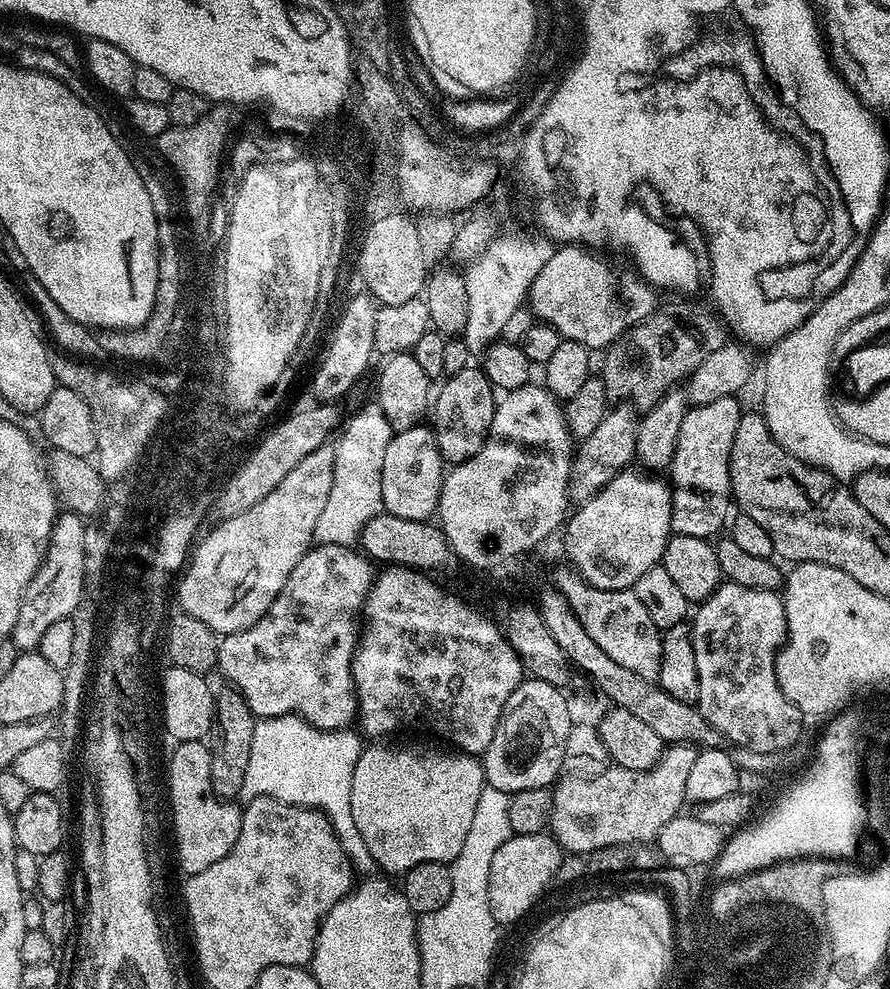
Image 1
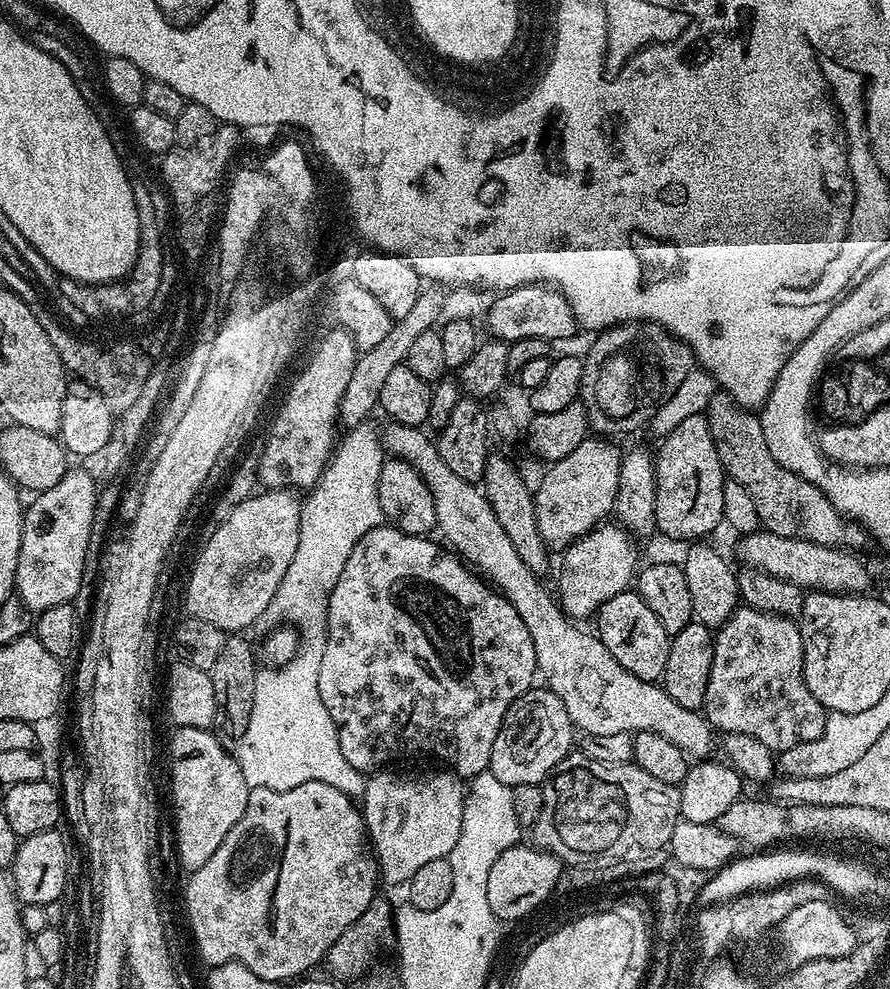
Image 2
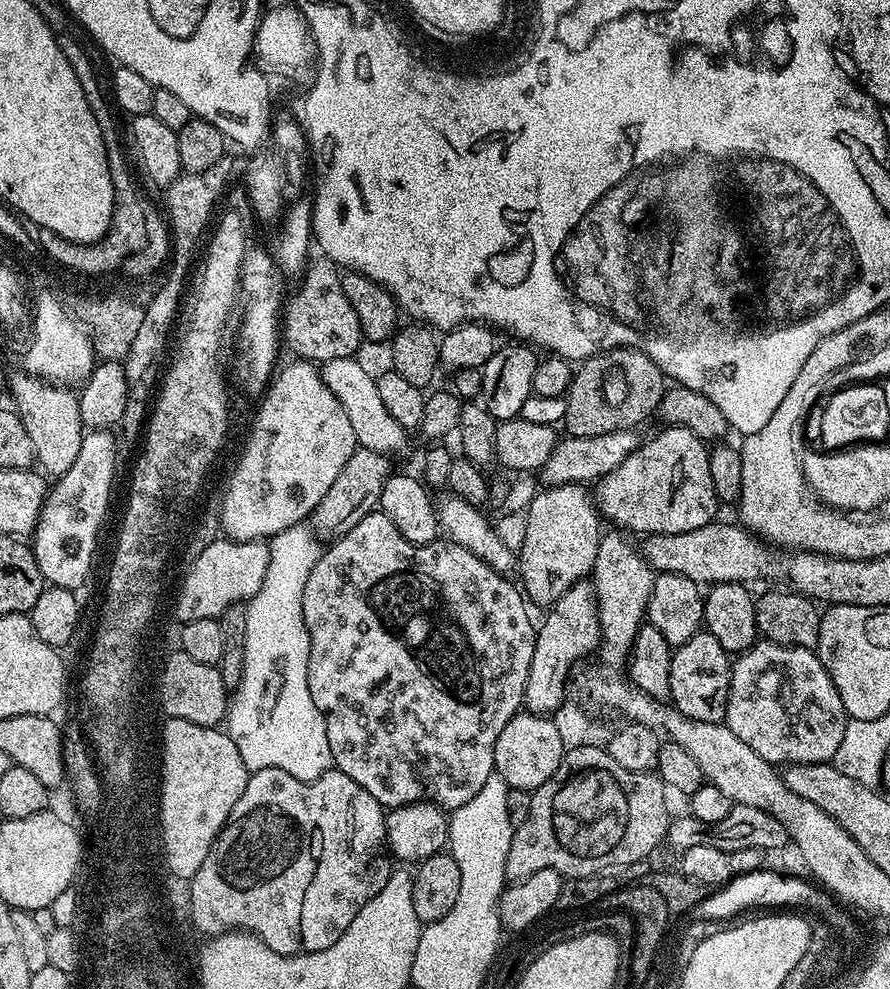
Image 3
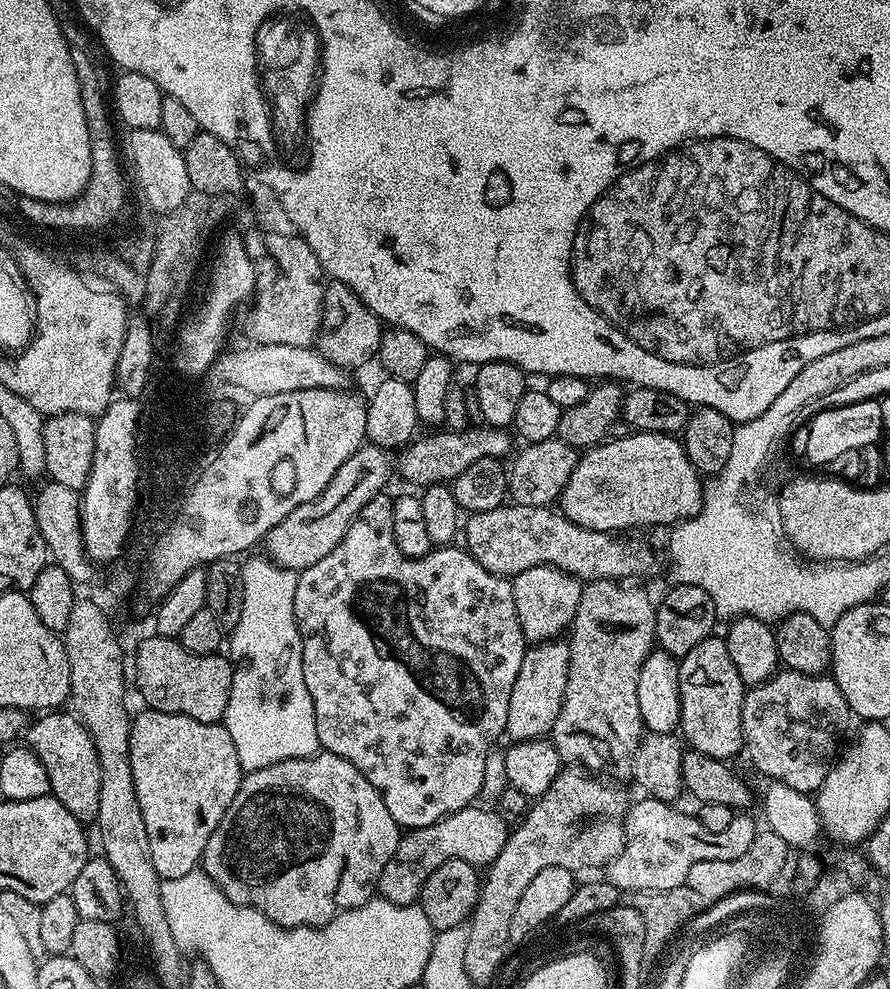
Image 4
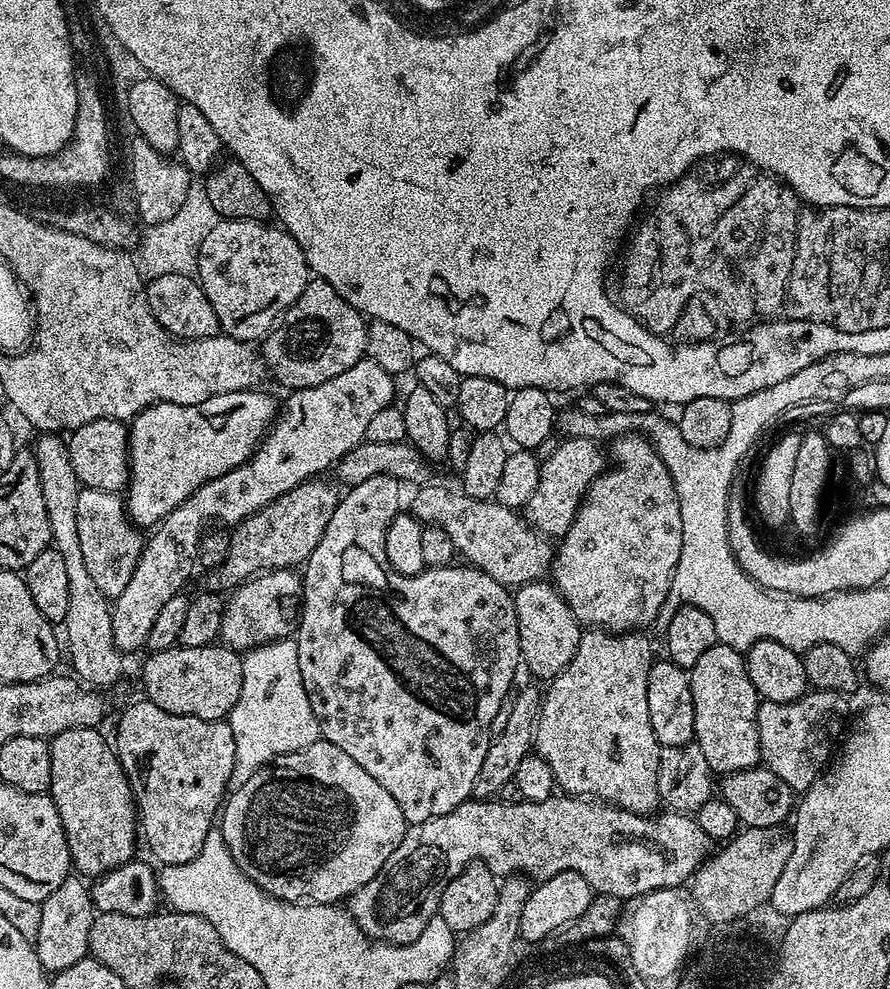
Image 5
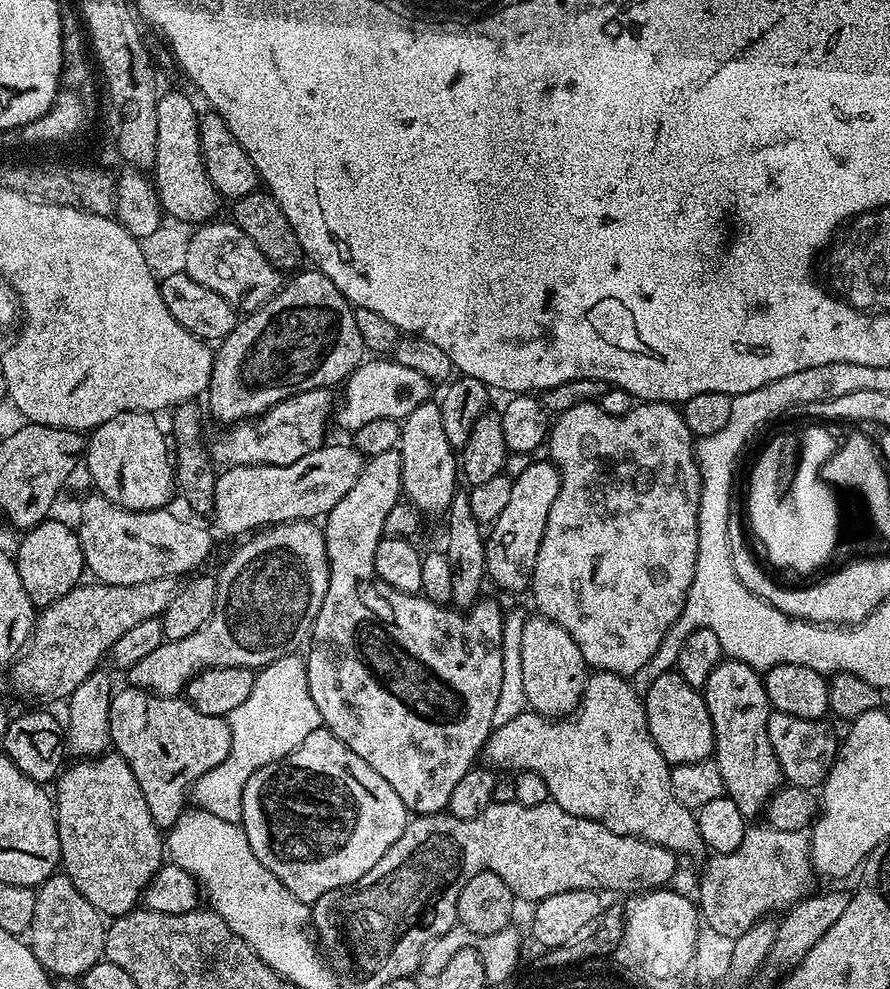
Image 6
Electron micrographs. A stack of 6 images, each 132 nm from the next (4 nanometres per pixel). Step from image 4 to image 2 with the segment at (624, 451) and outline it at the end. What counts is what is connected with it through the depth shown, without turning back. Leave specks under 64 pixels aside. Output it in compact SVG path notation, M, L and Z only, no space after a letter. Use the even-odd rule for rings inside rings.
M707 415L686 418L682 426L659 441L656 458L656 527L659 535L672 540L696 542L721 527L724 467L718 462L718 450L708 429Z

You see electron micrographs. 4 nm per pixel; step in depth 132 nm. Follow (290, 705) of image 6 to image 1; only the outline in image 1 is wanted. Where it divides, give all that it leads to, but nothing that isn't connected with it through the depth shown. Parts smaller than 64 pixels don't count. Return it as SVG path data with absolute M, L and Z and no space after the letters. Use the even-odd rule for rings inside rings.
M368 402L365 408L357 410L343 427L340 442L335 443L334 486L330 486L330 498L326 507L318 514L315 539L321 544L337 544L343 548L355 545L360 531L370 518L384 511L382 502L382 458L386 458L386 446L393 438L390 422L382 414L382 406ZM301 716L257 719L254 743L250 745L250 762L246 766L246 782L239 785L238 791L245 801L269 796L284 804L323 812L336 831L344 853L349 858L363 857L366 842L362 842L362 834L358 834L358 826L354 826L354 813L350 811L350 782L362 751L361 737L353 732L321 732Z

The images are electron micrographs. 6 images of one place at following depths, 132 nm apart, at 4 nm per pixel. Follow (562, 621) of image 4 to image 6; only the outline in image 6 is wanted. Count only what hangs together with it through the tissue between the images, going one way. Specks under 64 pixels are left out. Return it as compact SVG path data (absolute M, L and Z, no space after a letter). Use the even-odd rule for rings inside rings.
M532 614L524 621L522 630L522 687L526 690L527 707L549 718L567 718L575 712L584 688L588 684L590 669L582 658L574 638L550 618Z

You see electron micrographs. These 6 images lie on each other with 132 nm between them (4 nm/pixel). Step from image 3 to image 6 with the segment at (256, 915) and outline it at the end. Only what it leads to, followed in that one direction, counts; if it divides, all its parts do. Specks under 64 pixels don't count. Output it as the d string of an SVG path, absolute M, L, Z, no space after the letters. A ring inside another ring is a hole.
M323 726L314 730L314 734L306 737L294 751L283 756L278 762L262 766L262 770L258 770L252 775L250 782L246 782L246 790L242 790L240 824L250 842L250 850L254 850L254 858L258 858L258 862L262 862L262 866L266 866L266 870L270 870L270 874L274 874L274 878L278 878L282 886L286 886L286 890L294 894L294 898L309 906L315 904L318 898L322 898L322 894L330 894L330 890L338 890L358 882L358 878L362 878L362 874L366 874L370 866L374 866L374 862L378 862L378 858L382 858L382 854L386 854L386 850L390 850L390 846L394 846L398 838L402 838L402 830L406 830L409 819L408 807L402 802L402 798L398 798L398 794L394 794L390 782L386 782L386 778L382 778L378 770L370 770L370 766L366 766L366 762L362 762L362 758L358 758L358 754L350 750L350 746L343 744L333 732Z

